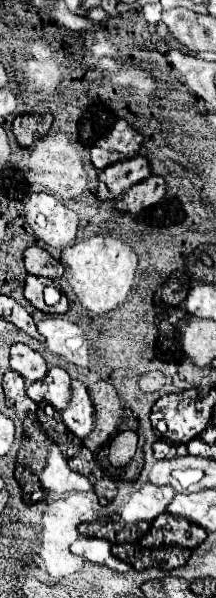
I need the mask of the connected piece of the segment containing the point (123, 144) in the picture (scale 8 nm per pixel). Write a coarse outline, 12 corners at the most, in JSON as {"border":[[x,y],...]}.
{"border":[[118,121],[90,149],[90,163],[104,169],[134,157],[142,135]]}

